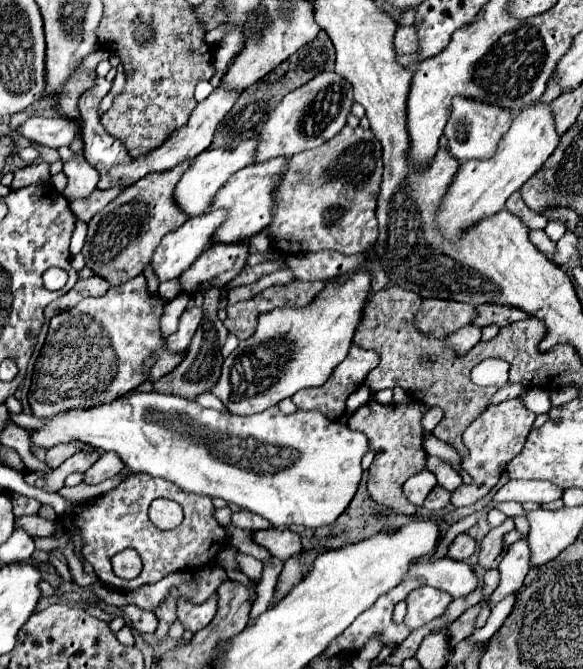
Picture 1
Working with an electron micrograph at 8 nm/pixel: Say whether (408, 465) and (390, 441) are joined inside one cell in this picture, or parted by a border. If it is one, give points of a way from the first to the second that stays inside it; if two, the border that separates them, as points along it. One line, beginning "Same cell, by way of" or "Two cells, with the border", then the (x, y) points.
Same cell, by way of (410, 460)

